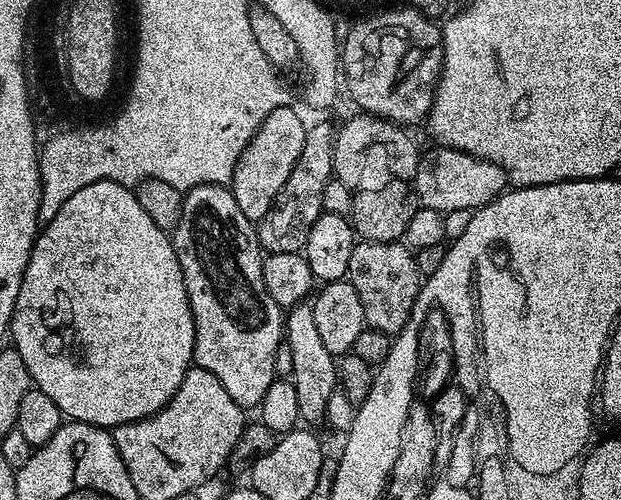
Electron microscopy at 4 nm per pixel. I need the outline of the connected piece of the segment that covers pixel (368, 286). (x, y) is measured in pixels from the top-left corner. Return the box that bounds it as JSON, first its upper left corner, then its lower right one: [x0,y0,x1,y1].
[348,240,424,337]

